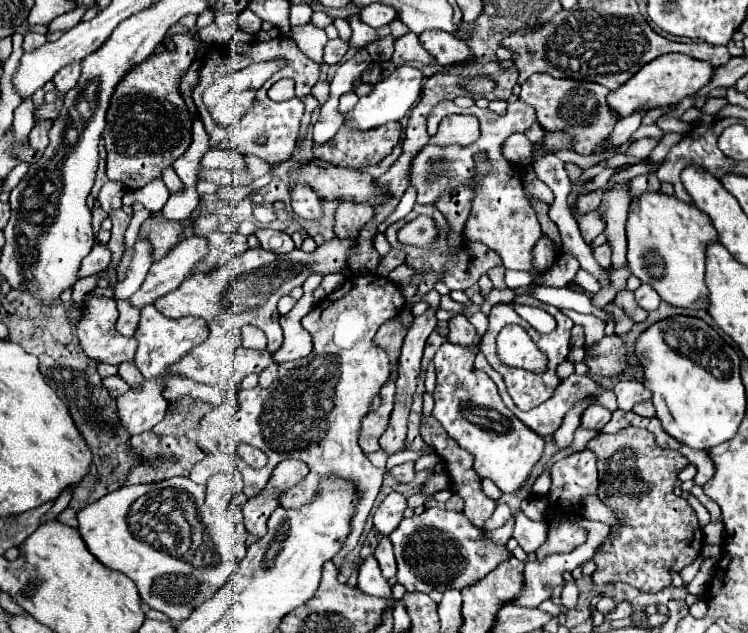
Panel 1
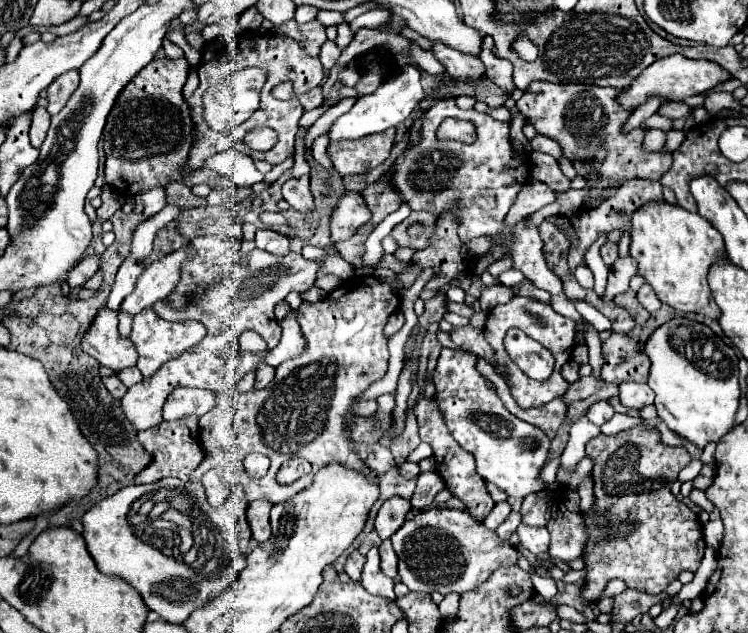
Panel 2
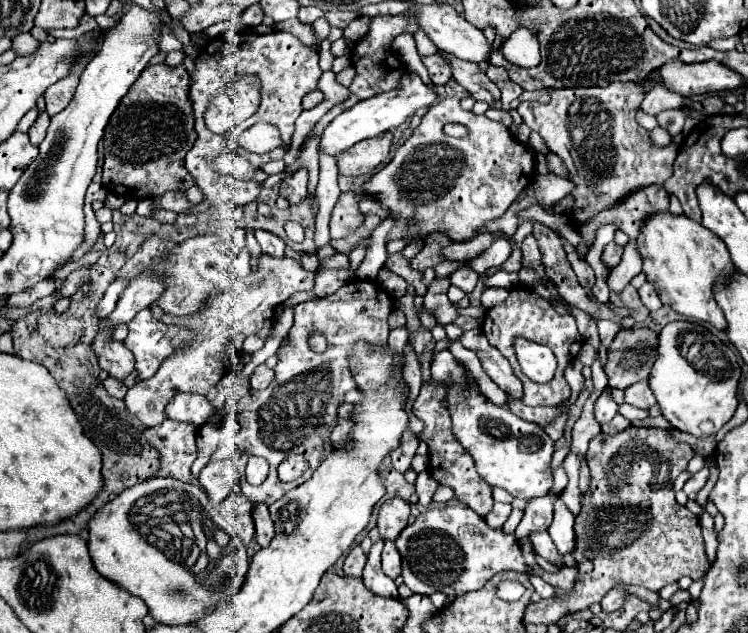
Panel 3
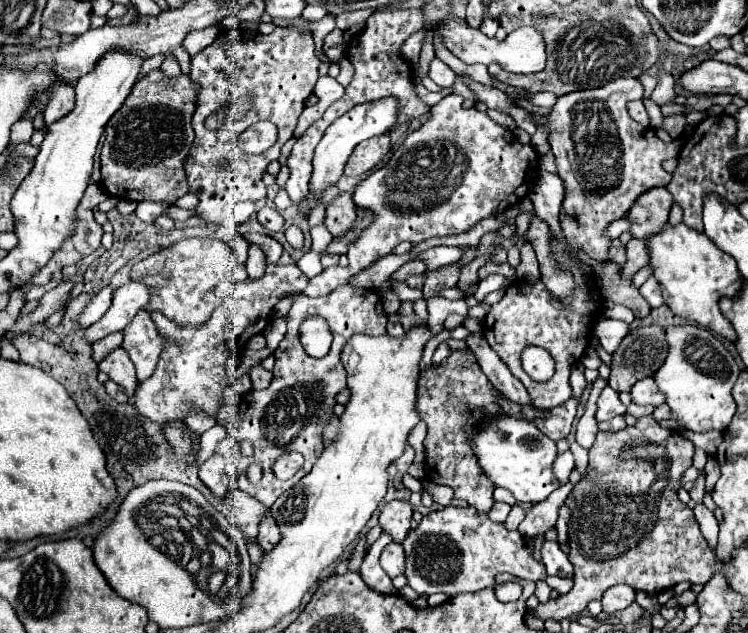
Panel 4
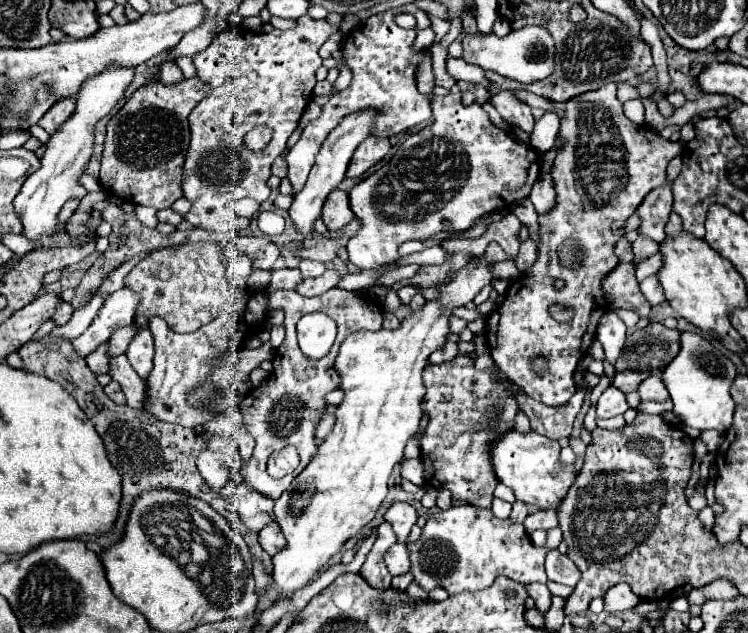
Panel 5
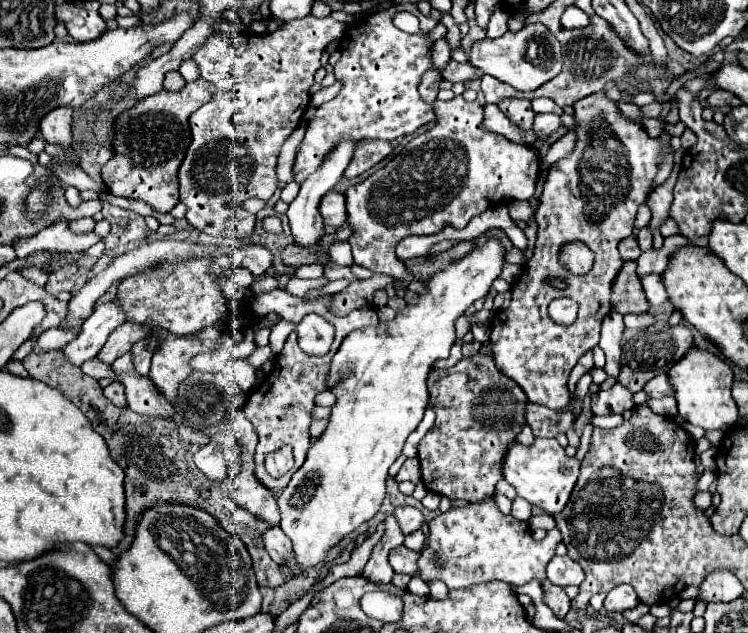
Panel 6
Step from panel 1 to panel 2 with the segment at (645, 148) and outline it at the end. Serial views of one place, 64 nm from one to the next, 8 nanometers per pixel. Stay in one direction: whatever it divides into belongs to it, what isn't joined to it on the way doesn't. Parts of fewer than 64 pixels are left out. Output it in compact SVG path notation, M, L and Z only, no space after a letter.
M659 129L647 130L643 146L650 151L659 151L663 148L666 142L666 133Z

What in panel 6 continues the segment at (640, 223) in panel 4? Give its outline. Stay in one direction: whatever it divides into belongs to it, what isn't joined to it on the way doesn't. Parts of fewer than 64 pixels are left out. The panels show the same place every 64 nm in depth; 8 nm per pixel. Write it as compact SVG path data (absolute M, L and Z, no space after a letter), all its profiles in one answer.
M683 149L674 153L674 168L670 174L670 178L660 186L656 188L650 198L648 198L648 206L652 210L652 220L650 220L650 228L654 228L654 250L660 250L662 244L664 244L664 238L660 236L660 224L668 218L668 210L670 210L670 204L672 204L672 188L676 184L676 180L682 170L682 159L685 154Z

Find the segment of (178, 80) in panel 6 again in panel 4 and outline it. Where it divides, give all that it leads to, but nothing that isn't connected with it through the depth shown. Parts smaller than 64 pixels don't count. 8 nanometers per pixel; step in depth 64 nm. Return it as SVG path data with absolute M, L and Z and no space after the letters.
M172 55L166 57L166 60L163 61L160 68L166 76L178 76L181 74L178 61Z

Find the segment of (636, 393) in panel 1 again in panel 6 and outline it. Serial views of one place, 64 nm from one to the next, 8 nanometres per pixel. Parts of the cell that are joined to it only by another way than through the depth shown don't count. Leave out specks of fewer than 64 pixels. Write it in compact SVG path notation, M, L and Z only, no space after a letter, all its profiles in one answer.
M658 374L654 380L650 380L650 384L646 384L644 390L650 394L650 398L664 398L664 396L674 394L668 374Z

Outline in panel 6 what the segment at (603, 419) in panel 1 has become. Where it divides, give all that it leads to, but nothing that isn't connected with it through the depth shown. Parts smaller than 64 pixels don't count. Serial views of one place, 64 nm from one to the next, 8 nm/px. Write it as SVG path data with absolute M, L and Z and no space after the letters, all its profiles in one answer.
M616 382L610 390L600 390L598 400L592 402L592 412L594 414L622 414L626 410L634 408L632 402L634 392L630 392L626 386Z

